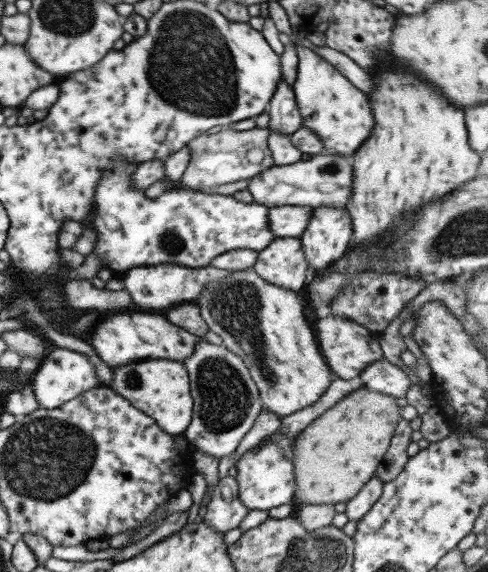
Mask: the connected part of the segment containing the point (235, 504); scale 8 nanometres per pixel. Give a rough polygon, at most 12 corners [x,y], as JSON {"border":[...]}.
{"border":[[228,475],[213,488],[202,521],[217,533],[249,511]]}

